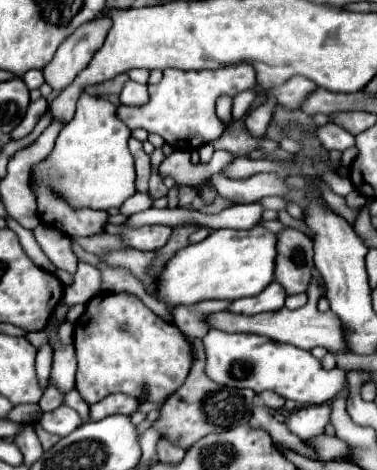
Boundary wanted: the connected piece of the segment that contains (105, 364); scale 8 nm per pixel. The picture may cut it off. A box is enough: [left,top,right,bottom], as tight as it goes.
[73,293,191,405]

